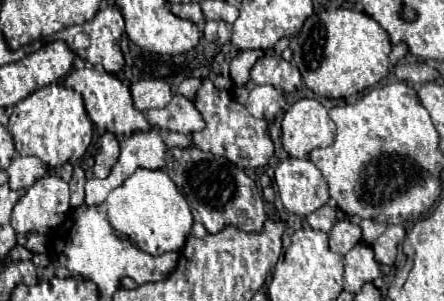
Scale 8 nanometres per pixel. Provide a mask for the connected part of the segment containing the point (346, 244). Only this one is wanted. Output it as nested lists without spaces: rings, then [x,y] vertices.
[[[348,218],[338,220],[334,224],[334,228],[330,230],[330,248],[334,252],[346,254],[358,242],[362,242],[362,230],[360,230],[360,226],[352,224]]]

